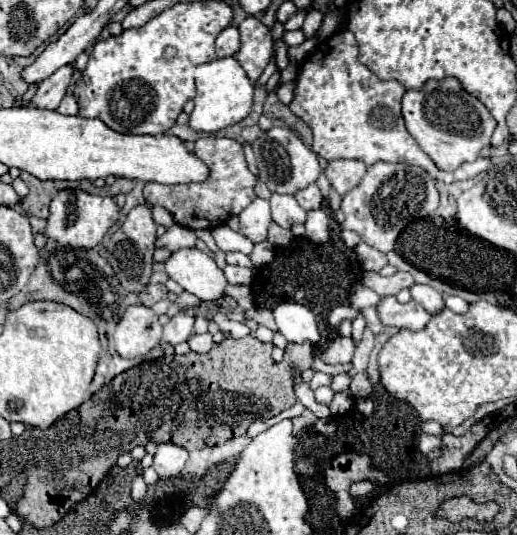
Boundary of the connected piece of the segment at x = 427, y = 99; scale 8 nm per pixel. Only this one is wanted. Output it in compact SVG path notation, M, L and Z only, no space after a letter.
M445 77L441 81L427 81L421 89L409 89L403 95L403 119L411 137L431 157L441 171L455 171L467 161L475 161L479 151L491 143L495 119L487 107L467 93L459 79Z

